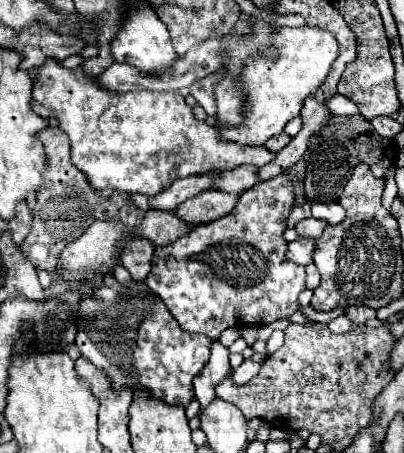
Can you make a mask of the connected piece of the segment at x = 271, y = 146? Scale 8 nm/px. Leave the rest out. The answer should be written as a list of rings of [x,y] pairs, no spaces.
[[[278,134],[278,136],[274,136],[274,138],[270,138],[270,140],[266,140],[266,148],[270,150],[270,152],[278,152],[278,150],[282,150],[286,144],[290,142],[290,136],[288,134]]]

